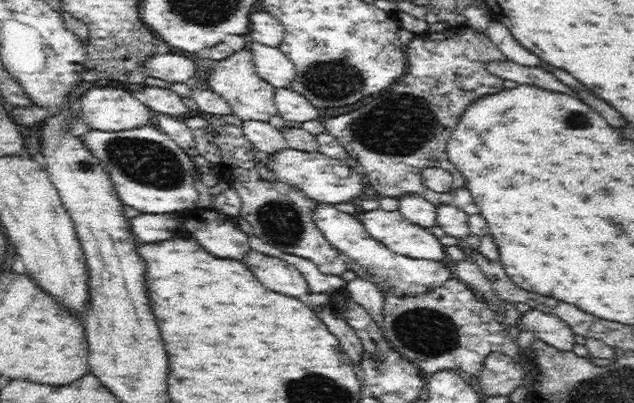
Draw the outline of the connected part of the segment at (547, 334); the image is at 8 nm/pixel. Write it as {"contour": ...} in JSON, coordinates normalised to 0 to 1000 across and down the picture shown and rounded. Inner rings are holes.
{"contour":[[[850,769],[830,772],[819,794],[819,809],[830,821],[839,821],[845,839],[883,871],[902,871],[909,856],[902,814],[877,782]]]}

